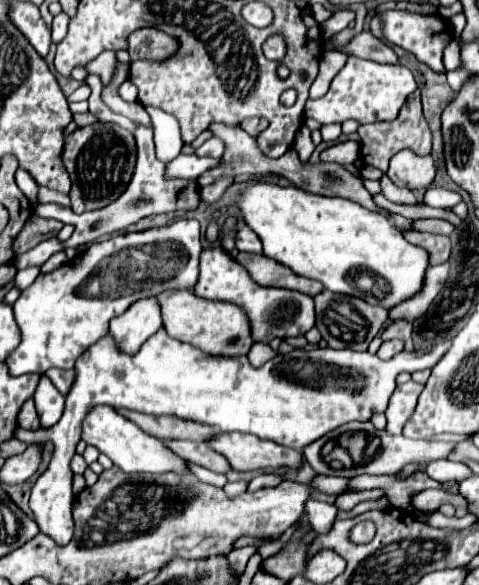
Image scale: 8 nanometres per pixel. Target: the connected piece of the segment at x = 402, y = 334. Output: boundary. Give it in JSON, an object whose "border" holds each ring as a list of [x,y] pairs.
{"border":[[[397,319],[397,321],[391,321],[387,327],[385,327],[385,331],[381,333],[381,337],[383,337],[383,341],[387,341],[387,339],[401,339],[401,341],[405,341],[405,349],[413,349],[413,343],[411,343],[411,321],[407,321],[407,319]]]}

